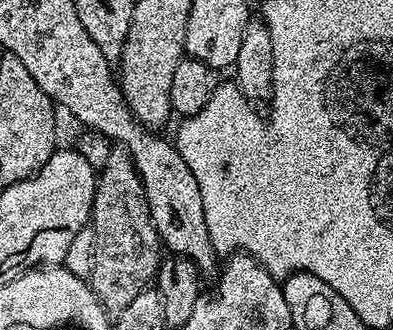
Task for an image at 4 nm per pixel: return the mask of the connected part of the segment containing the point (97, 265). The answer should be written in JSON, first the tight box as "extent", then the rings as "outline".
{"extent":[88,146,164,314],"outline":[[[114,146],[96,176],[92,213],[92,263],[88,283],[107,313],[117,314],[155,283],[164,245],[150,217],[142,178],[127,148]]]}

